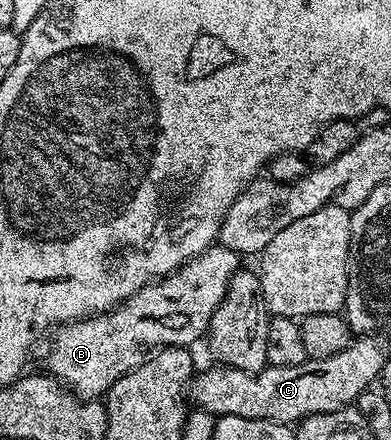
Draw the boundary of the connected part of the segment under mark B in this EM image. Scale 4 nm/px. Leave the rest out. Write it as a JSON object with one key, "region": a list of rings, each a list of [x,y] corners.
{"region":[[[214,243],[208,245],[204,251],[199,255],[195,255],[186,261],[180,269],[175,270],[175,272],[170,273],[167,277],[162,277],[159,281],[154,281],[151,285],[144,285],[138,293],[135,293],[128,297],[126,301],[122,301],[120,305],[106,311],[103,313],[98,313],[91,317],[82,317],[76,321],[71,321],[67,325],[60,326],[56,330],[57,338],[53,341],[53,354],[49,357],[49,369],[48,372],[52,376],[56,377],[58,381],[64,383],[70,390],[76,392],[77,396],[82,399],[101,399],[106,396],[109,392],[109,387],[114,385],[116,381],[124,375],[124,373],[131,372],[135,367],[139,367],[144,361],[145,358],[150,356],[151,351],[156,350],[158,347],[189,347],[192,346],[192,341],[197,341],[206,336],[209,332],[209,324],[213,318],[213,312],[219,307],[219,303],[223,299],[223,295],[227,291],[227,287],[231,283],[231,279],[239,272],[239,254],[235,251],[231,251],[223,244]]]}

